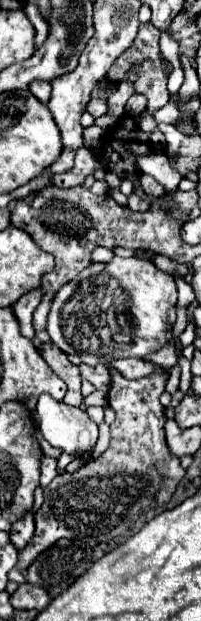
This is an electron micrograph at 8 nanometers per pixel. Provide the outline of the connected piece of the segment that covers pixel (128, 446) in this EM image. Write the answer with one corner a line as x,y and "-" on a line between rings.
110,369
112,385
108,391
108,403
116,411
116,419
110,425
110,447
94,461
88,461
84,467
80,467
74,473
64,473
58,475
48,487
44,487
44,503
36,511
36,533
32,541
18,551
18,563
16,569
20,573
28,571
28,565
36,561
36,557
52,547
58,539
68,537
80,537
86,535
86,545
98,545
98,543
108,543
124,533
128,533
138,519
138,515
150,507
160,507
166,505
176,491
178,481
184,477
184,469
180,467
180,459
174,457
166,445
166,435
164,435
164,423
166,423
166,413
164,407
160,405
160,395
164,393
164,385
169,377
167,370
162,373
152,373
142,379
126,379
120,375
120,371

